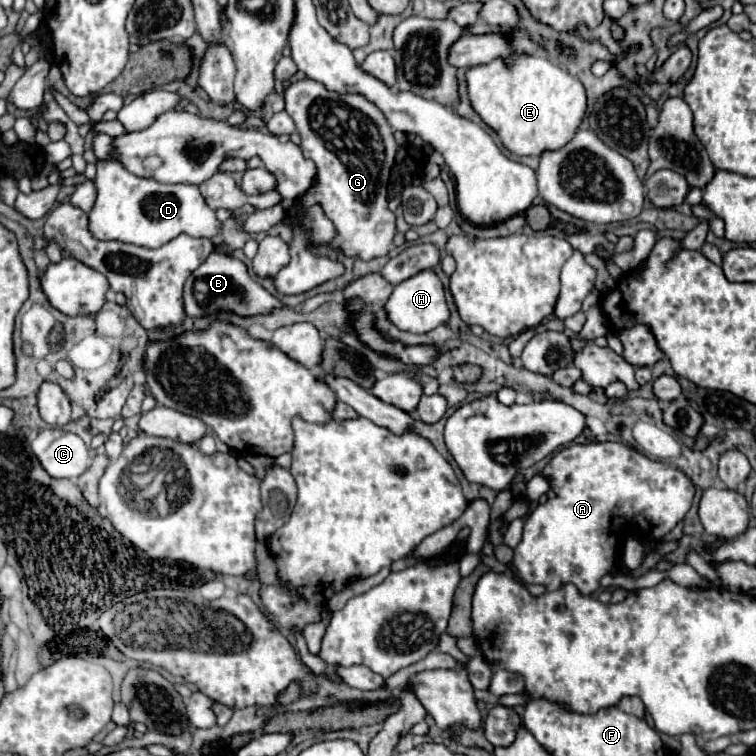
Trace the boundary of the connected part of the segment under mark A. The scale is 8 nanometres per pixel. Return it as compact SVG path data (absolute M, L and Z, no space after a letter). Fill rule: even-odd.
M617 441L565 447L547 463L541 475L549 479L555 497L539 503L525 521L523 539L513 549L513 565L525 583L543 585L547 591L573 583L581 595L593 595L601 587L601 577L609 565L605 553L609 551L607 541L611 541L611 537L619 535L621 529L631 523L637 525L639 531L647 531L647 539L663 541L663 537L671 533L679 521L683 521L695 497L695 485L683 469L649 459L637 449Z

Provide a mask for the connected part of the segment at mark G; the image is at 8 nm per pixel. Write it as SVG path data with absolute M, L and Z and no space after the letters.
M307 77L285 85L281 97L301 135L303 157L317 165L313 185L297 197L295 225L307 227L307 209L321 205L337 231L329 247L361 261L387 255L395 235L395 213L387 207L387 181L397 143L385 115L361 93L335 93Z

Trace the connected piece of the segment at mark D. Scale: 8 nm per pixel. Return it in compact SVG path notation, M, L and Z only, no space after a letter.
M97 161L97 175L93 179L93 185L97 189L97 199L93 209L89 211L89 231L101 241L115 239L141 247L161 247L179 233L185 233L189 237L213 239L223 231L223 223L217 219L215 209L205 203L197 185L165 185L155 179L141 179L113 161Z

